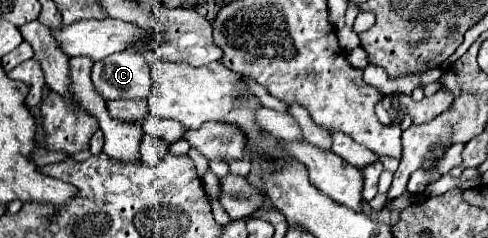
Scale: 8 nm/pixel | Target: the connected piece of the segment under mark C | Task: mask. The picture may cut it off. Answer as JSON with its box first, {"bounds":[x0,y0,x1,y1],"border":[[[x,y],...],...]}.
{"bounds":[91,52,151,102],"border":[[[117,52],[95,62],[91,78],[105,102],[115,98],[147,100],[151,94],[151,68],[137,52]]]}

